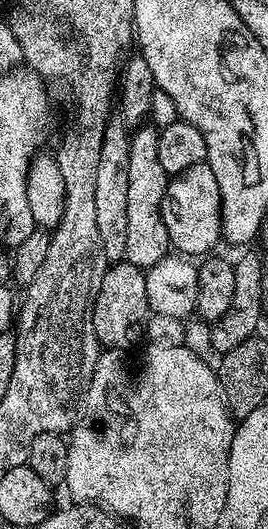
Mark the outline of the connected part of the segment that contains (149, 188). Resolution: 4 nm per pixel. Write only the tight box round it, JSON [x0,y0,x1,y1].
[124,123,171,270]

